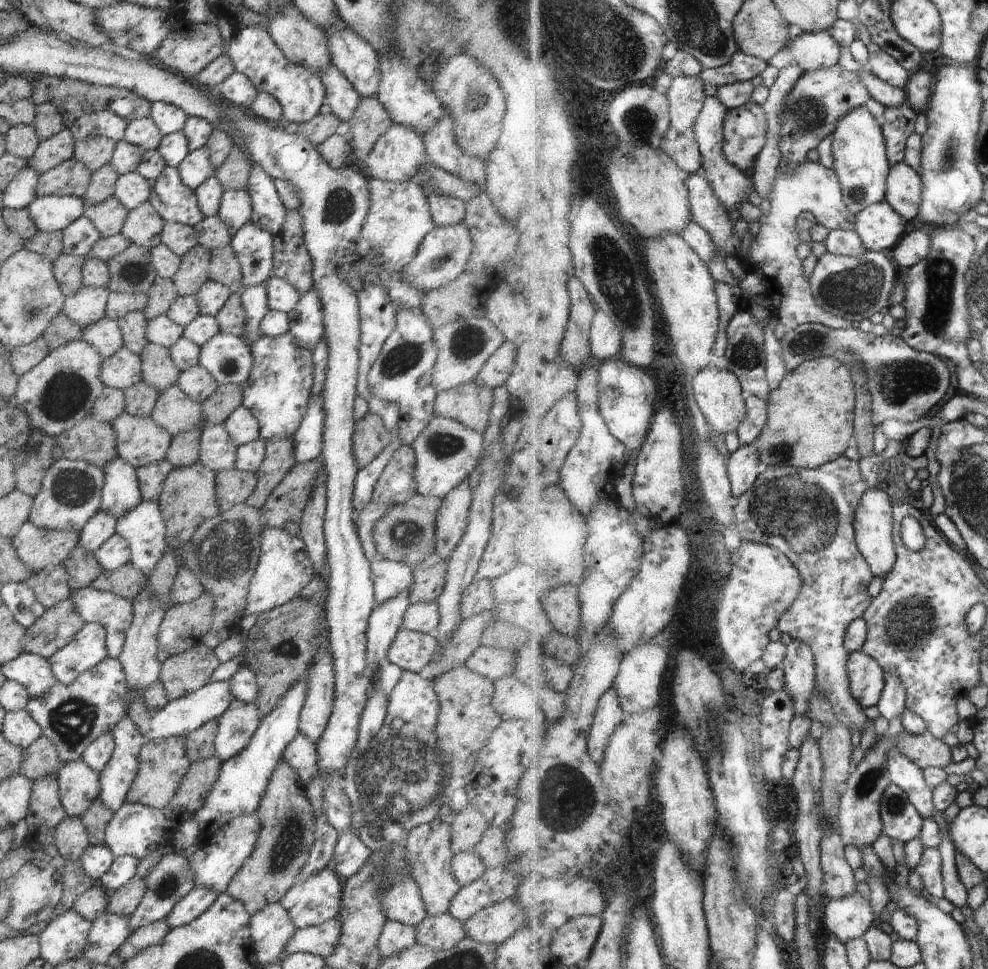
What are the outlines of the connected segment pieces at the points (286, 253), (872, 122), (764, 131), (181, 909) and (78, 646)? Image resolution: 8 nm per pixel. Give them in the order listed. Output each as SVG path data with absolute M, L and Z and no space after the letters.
M298 209L286 211L280 234L273 243L273 276L286 280L304 296L313 287L312 257L303 240L302 216Z
M862 106L840 120L833 137L835 169L843 186L846 204L855 215L887 200L888 176L893 166L888 158L887 136L882 121L867 106Z
M748 102L742 108L729 109L725 126L725 152L733 165L754 177L760 155L768 144L769 116L764 107L756 102Z
M195 886L182 900L176 903L176 906L172 908L172 912L169 912L168 916L164 918L164 922L171 929L190 924L192 920L206 912L214 904L214 900L218 898L218 895L218 892L212 890L212 888Z
M85 623L80 632L54 656L49 658L52 674L57 682L72 684L82 672L106 660L109 656L105 642L106 630L100 624Z

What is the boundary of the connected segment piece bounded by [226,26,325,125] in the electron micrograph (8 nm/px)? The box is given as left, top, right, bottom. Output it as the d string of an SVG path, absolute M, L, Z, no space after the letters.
M257 26L242 28L227 44L226 54L233 62L236 73L247 76L258 92L271 94L278 100L286 121L296 125L318 116L325 98L325 88L319 75L308 72L308 68L300 64L292 64L267 30Z

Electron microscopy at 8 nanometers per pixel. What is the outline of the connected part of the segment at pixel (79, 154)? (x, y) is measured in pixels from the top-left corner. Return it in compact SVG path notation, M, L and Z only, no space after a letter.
M104 136L75 140L74 158L93 173L111 162L115 146L116 143L113 140Z

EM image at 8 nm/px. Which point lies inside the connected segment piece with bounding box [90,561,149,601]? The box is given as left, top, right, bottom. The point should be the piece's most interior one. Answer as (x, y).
(127, 582)

